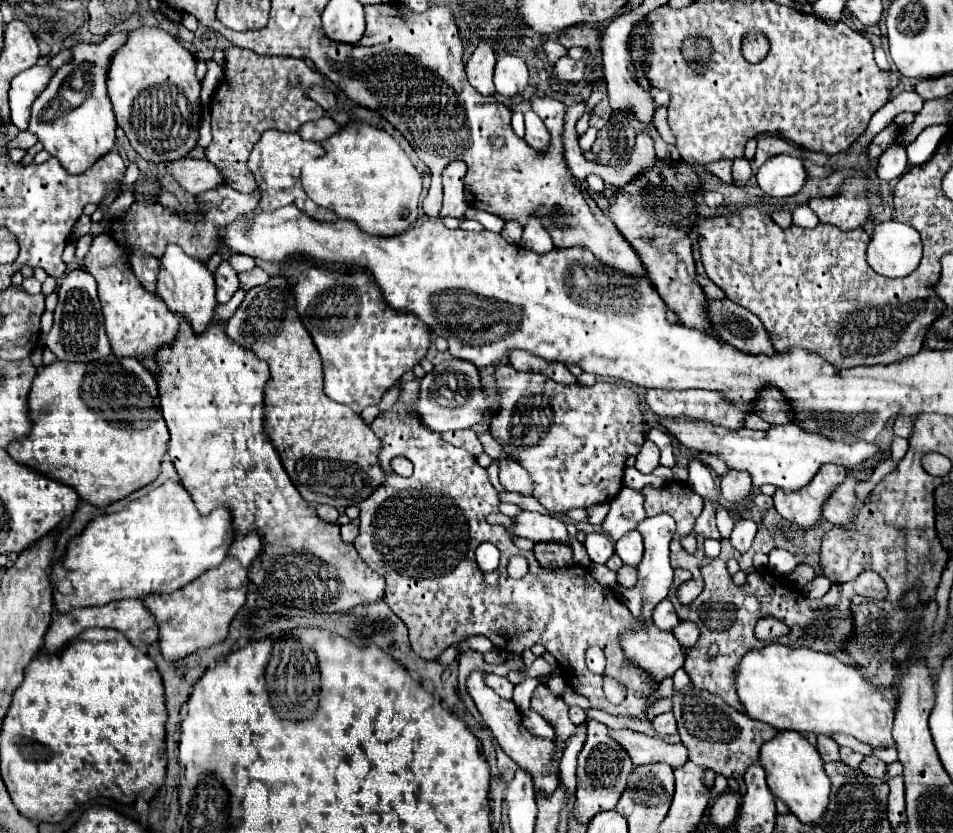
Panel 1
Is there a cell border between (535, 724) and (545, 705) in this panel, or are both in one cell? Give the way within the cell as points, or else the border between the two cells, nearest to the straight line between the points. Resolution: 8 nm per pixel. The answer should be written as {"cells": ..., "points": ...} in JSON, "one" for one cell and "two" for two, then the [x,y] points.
{"cells":"two","points":[[530,709],[538,712],[553,726],[557,733],[556,741]]}

